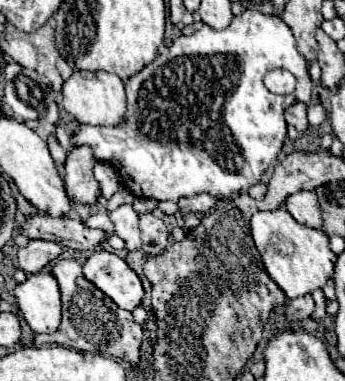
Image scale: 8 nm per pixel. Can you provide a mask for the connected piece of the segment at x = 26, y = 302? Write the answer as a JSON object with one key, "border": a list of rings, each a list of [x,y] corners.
{"border":[[[30,274],[26,282],[18,284],[16,300],[28,326],[36,334],[52,334],[60,326],[60,290],[52,274]]]}

